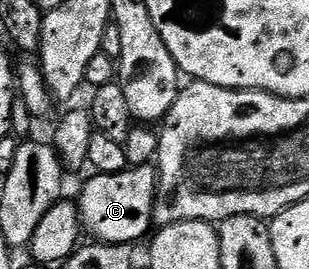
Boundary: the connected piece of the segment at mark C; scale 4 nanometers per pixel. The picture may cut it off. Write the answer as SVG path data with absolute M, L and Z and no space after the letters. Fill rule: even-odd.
M133 165L114 175L92 176L81 191L81 225L89 231L94 240L103 243L136 244L145 234L150 234L149 227L154 226L153 206L157 196L157 168L153 165Z

